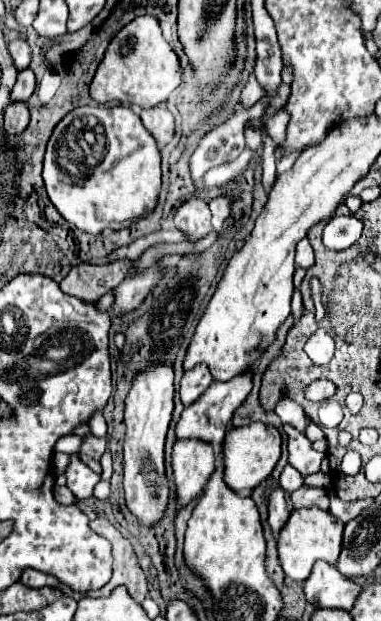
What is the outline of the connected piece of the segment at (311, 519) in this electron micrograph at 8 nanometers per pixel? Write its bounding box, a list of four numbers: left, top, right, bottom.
[277,507,345,583]

